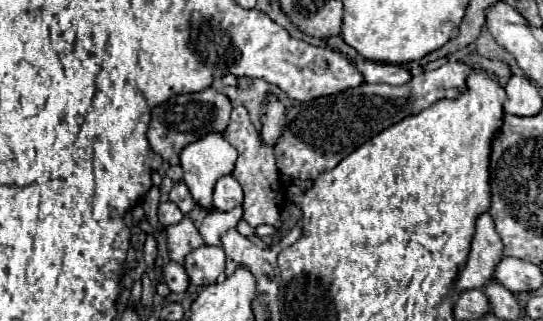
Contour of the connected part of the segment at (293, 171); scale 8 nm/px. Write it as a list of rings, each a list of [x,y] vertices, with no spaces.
[[[449,61],[435,71],[425,71],[413,77],[401,87],[363,83],[359,87],[329,97],[297,103],[293,109],[287,111],[287,127],[275,145],[277,169],[291,179],[317,179],[321,173],[331,171],[343,157],[353,153],[365,141],[401,121],[403,117],[415,115],[431,107],[439,99],[455,99],[465,89],[465,79],[469,71],[471,67],[459,61]]]

